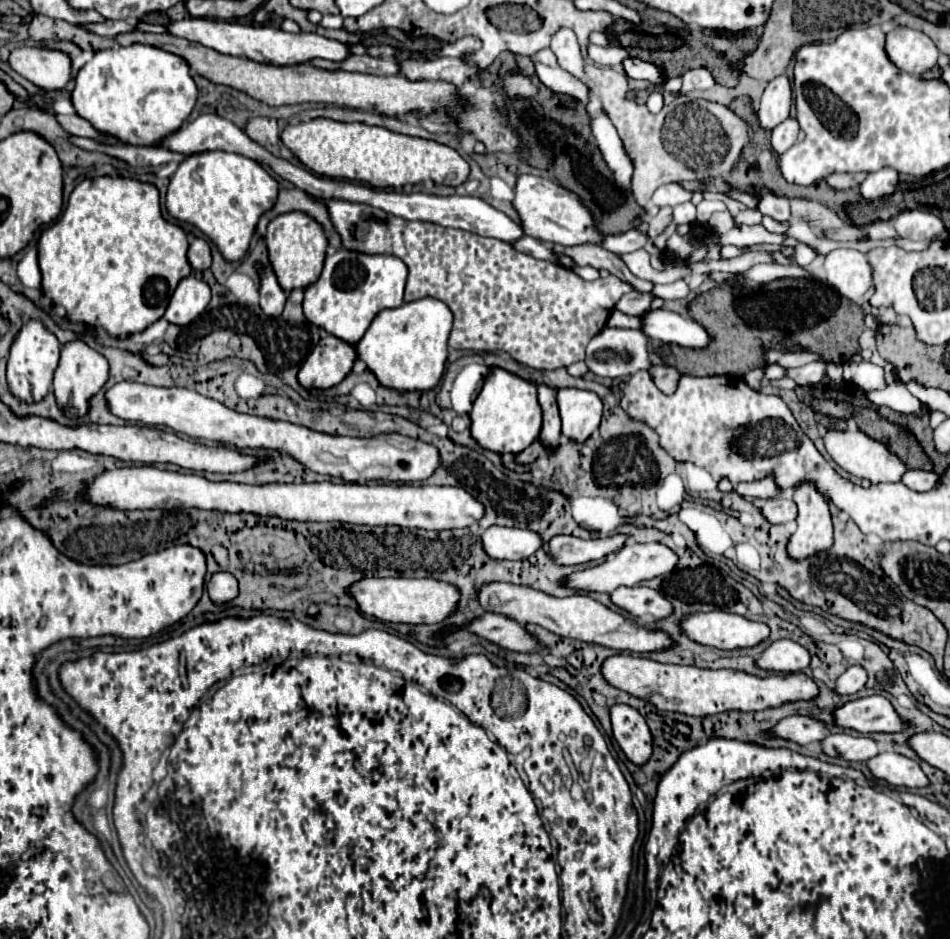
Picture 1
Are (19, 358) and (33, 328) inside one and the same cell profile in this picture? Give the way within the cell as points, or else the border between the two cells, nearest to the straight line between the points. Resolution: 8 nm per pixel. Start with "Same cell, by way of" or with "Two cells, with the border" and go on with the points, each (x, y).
Same cell, by way of (23, 343)

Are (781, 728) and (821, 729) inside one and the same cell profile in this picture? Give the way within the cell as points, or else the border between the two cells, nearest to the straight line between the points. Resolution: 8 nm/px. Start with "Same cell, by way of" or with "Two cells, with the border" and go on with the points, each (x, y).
Same cell, by way of (800, 732)

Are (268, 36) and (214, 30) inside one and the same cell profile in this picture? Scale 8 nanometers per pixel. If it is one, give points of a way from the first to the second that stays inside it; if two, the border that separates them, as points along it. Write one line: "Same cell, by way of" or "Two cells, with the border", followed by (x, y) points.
Same cell, by way of (241, 32)

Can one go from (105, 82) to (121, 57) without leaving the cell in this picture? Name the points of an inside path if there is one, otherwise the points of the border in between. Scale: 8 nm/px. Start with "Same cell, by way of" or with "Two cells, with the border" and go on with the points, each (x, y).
Same cell, by way of (120, 90)

